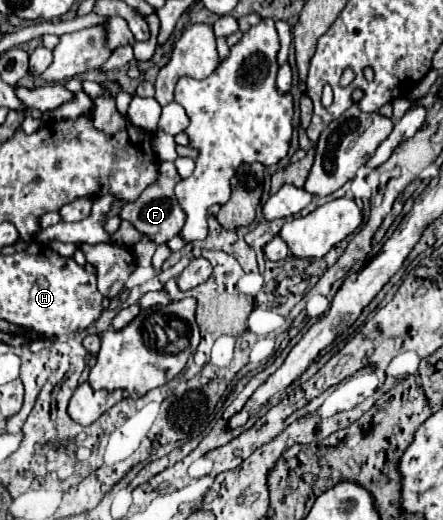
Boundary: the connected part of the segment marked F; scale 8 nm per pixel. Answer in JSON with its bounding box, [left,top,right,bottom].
[122,130,186,244]

